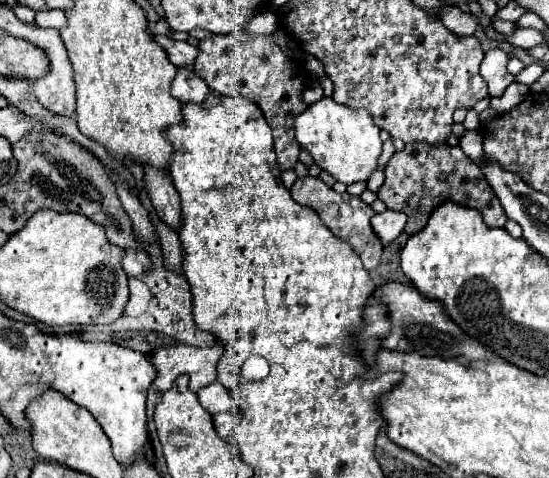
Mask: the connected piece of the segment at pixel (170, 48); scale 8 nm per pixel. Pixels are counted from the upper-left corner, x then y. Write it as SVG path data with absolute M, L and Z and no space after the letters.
M156 35L154 37L168 53L168 59L176 65L176 67L190 67L194 65L196 57L198 57L198 47L186 43L186 41L174 41L172 37L166 37L166 35Z

